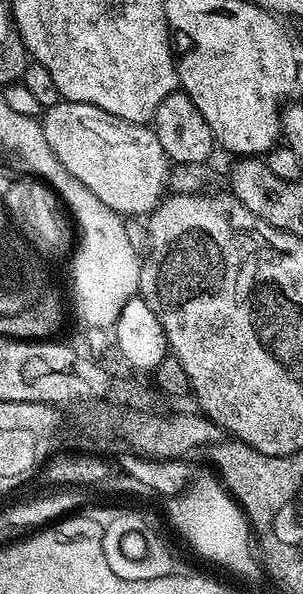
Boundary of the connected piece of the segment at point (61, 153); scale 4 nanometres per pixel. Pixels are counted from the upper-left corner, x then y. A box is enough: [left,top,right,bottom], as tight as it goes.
[40,100,171,216]

